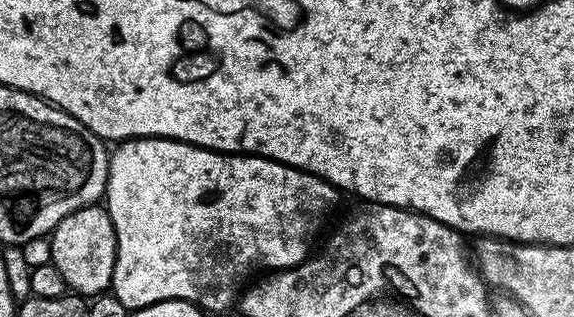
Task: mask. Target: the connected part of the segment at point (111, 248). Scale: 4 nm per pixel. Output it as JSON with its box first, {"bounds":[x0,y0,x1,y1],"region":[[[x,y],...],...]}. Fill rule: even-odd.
{"bounds":[48,204,117,294],"region":[[[100,204],[76,209],[60,221],[48,238],[51,263],[58,269],[74,294],[104,294],[113,283],[113,268],[117,262],[117,240],[108,208]]]}

